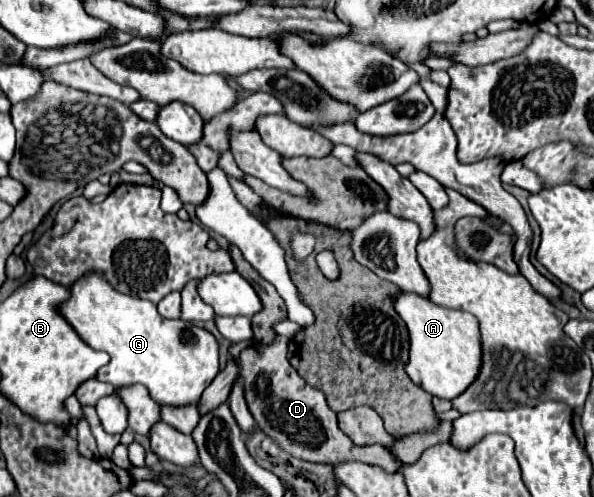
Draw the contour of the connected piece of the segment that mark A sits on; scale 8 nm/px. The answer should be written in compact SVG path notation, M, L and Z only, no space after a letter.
M404 291L394 297L394 307L410 331L408 377L434 397L452 401L456 395L462 395L466 387L476 381L476 375L480 375L482 349L476 317L464 311L438 307L430 299Z

